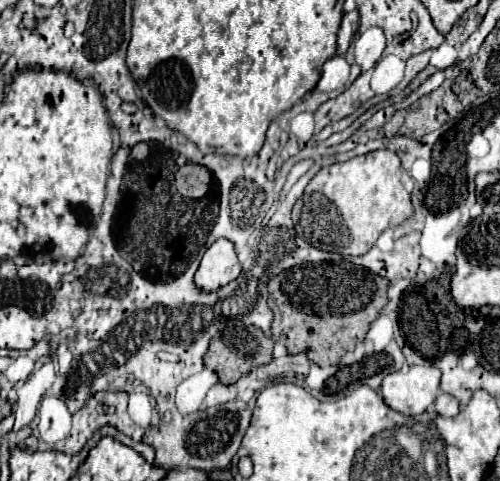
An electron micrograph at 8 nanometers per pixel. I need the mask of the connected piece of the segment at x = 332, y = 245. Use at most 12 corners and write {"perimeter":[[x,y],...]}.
{"perimeter":[[390,149],[322,167],[296,233],[364,255],[414,213]]}

